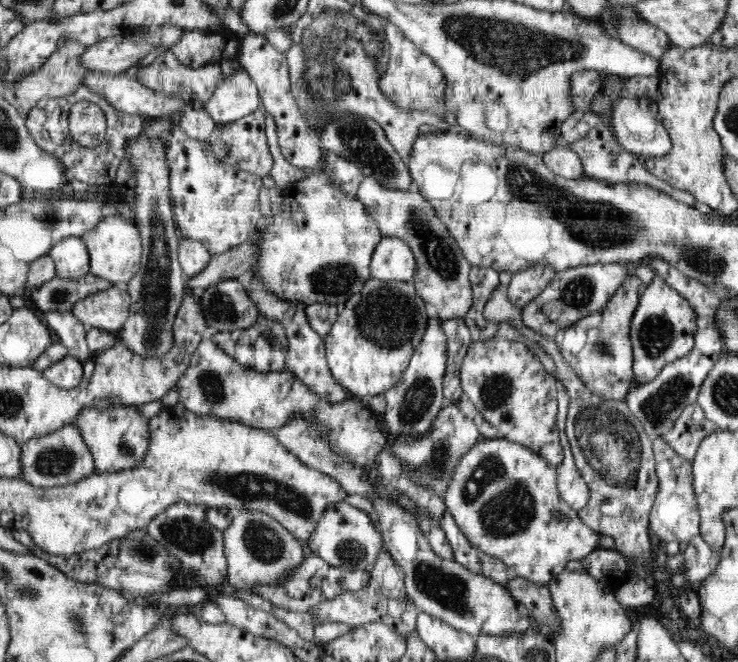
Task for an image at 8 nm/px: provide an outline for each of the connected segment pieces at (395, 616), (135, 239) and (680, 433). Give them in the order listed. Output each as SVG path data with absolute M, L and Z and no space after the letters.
M385 542L368 572L370 581L362 590L349 591L332 600L320 601L310 609L314 624L344 623L356 627L366 624L366 622L381 622L402 638L407 639L408 634L412 634L416 628L419 610L416 612L406 611L405 604L408 602L408 598L406 598L405 579L400 574L402 567L392 558Z
M118 214L107 216L81 237L89 250L89 272L94 276L103 278L115 286L125 287L138 272L143 248L138 227L131 216L124 217Z
M697 401L684 408L673 423L672 430L668 430L660 438L689 461L692 461L700 442L718 430L714 423L705 417Z

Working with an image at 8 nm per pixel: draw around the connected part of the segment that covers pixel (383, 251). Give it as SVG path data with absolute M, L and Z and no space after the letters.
M382 237L371 257L371 278L384 282L413 282L416 272L415 256L399 238Z

